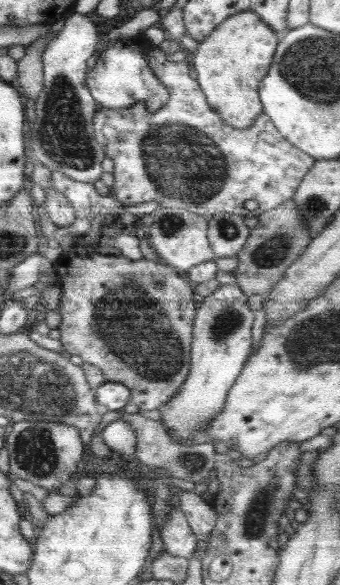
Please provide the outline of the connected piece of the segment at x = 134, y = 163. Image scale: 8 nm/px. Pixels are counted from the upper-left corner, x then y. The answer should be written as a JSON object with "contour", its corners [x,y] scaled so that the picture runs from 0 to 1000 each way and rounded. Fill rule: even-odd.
{"contour":[[[459,79],[438,87],[438,106],[465,133],[497,154],[497,171],[450,193],[412,178],[394,188],[315,186],[288,181],[276,195],[285,241],[315,258],[335,279],[329,335],[362,352],[462,345],[488,356],[529,356],[600,373],[641,364],[700,364],[759,371],[835,345],[856,344],[882,309],[912,292],[926,274],[879,253],[862,251],[821,226],[782,195],[765,195],[729,221],[706,222],[653,205],[650,197],[615,179],[600,156],[571,132],[559,106],[491,104],[491,94]],[[747,342],[759,356],[741,362],[718,356],[721,345]]]}

